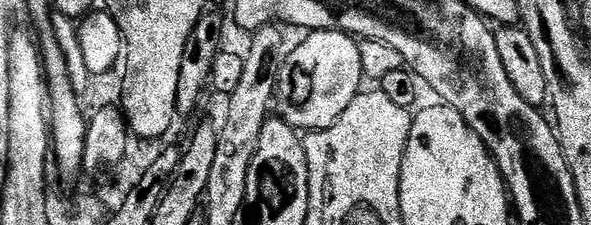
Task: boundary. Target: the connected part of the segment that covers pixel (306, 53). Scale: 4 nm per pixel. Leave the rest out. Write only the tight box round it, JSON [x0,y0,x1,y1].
[278,29,366,131]

